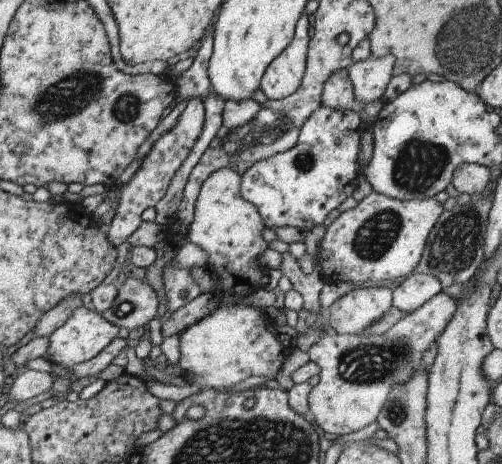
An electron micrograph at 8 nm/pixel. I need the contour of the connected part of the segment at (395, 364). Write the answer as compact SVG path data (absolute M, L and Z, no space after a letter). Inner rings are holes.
M438 291L420 308L401 318L381 335L327 335L313 344L306 353L309 360L318 364L320 371L318 383L311 386L308 391L308 419L314 420L324 432L340 437L342 434L350 434L372 424L385 401L387 392L391 391L394 385L407 381L408 376L422 366L422 352L436 340L455 308L455 298L446 292Z

